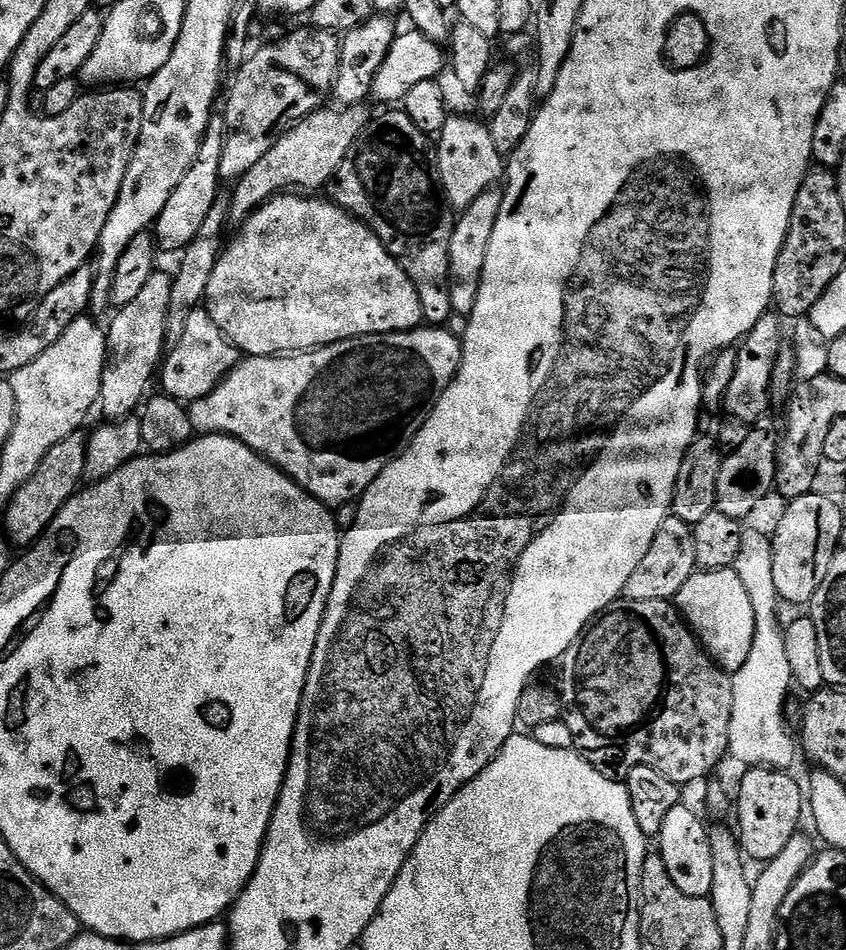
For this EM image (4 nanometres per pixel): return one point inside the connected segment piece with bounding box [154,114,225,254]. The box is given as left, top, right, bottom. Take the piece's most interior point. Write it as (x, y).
(189, 206)

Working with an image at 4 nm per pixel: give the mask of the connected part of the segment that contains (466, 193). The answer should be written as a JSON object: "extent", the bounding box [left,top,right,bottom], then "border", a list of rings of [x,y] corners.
{"extent":[434,114,506,210],"border":[[[456,114],[448,115],[446,126],[442,126],[434,144],[440,191],[447,207],[453,210],[468,208],[470,202],[478,198],[478,194],[497,187],[506,176],[505,153],[494,146],[491,127],[483,119],[480,120],[471,120],[468,116]]]}

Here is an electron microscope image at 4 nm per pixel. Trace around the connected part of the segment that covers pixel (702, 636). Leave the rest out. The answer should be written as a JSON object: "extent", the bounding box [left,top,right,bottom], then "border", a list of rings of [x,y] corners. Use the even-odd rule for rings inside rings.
{"extent":[674,568,754,674],"border":[[[723,568],[706,572],[698,570],[682,586],[674,601],[680,609],[693,636],[697,637],[703,651],[716,661],[721,672],[735,674],[742,670],[746,658],[750,658],[750,650],[754,646],[754,606],[750,602],[750,594],[746,594],[746,586],[742,586],[742,578],[732,568]]]}

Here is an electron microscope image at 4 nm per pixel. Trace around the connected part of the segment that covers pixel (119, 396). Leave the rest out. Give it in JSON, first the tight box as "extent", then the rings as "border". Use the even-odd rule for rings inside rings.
{"extent":[98,270,173,420],"border":[[[163,270],[153,272],[150,281],[128,306],[120,308],[106,328],[107,362],[104,365],[98,406],[108,420],[131,417],[147,395],[150,380],[161,365],[166,347],[165,326],[173,277]]]}

